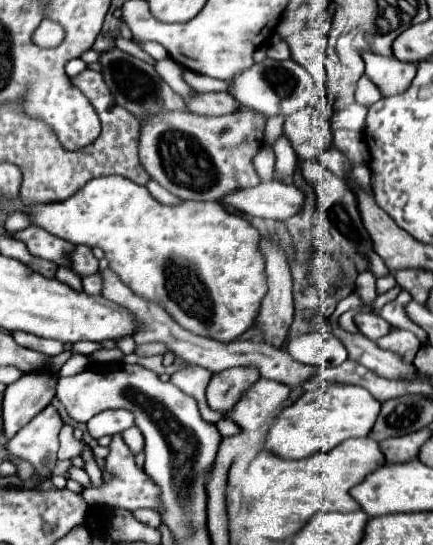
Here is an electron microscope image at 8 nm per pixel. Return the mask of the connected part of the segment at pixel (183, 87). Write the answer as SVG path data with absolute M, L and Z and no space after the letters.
M170 57L164 59L164 61L156 61L154 63L154 69L158 71L158 75L176 91L184 97L184 93L192 93L192 89L184 83L182 79L182 67L176 65L176 61L172 61Z

